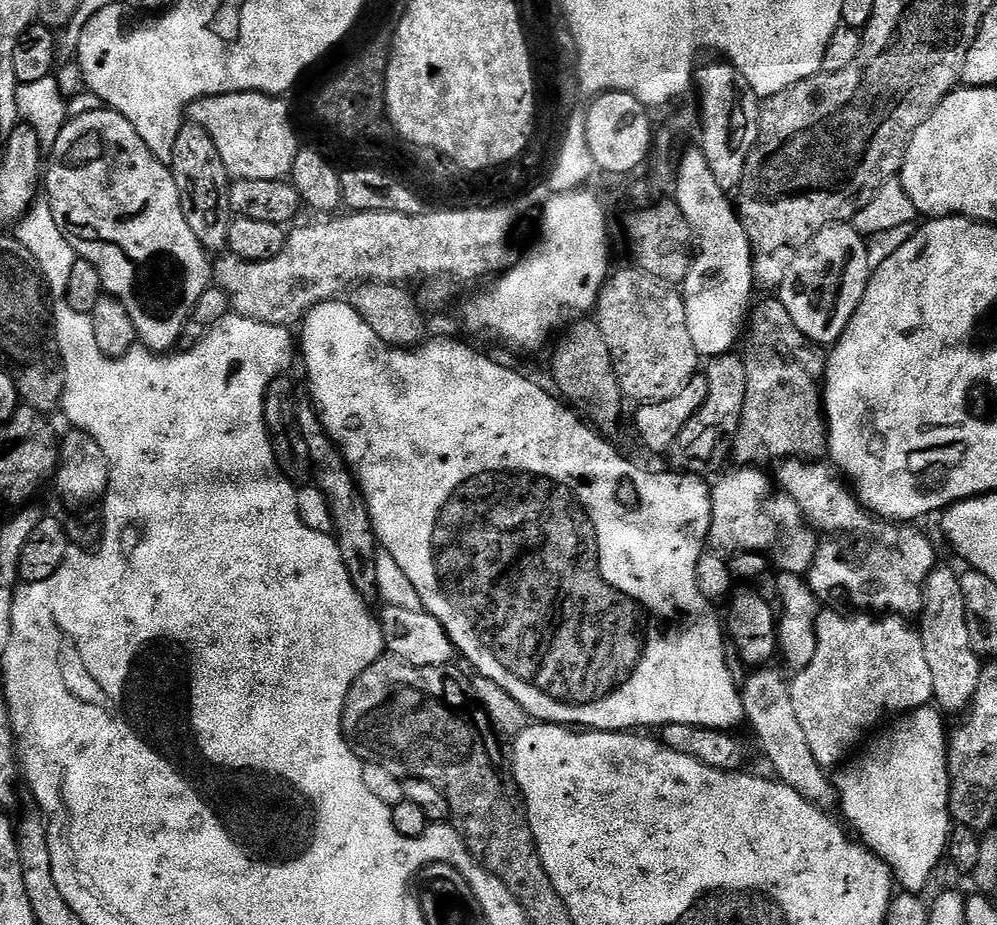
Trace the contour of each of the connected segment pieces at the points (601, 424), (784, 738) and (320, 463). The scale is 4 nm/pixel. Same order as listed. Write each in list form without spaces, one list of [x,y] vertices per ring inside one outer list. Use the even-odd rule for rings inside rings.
[[[581,318],[563,329],[555,344],[556,349],[552,352],[552,380],[557,388],[555,391],[569,405],[577,404],[572,406],[577,409],[585,408],[588,411],[587,423],[601,436],[612,438],[620,428],[622,393],[618,378],[614,374],[610,350],[606,350],[606,338],[602,338],[602,330],[595,319]]]
[[[761,666],[745,675],[740,697],[747,727],[752,727],[752,732],[756,735],[765,758],[772,763],[773,770],[777,772],[773,773],[780,783],[802,794],[806,802],[816,804],[817,807],[825,810],[835,809],[838,804],[836,785],[830,779],[829,773],[810,754],[806,734],[802,734],[802,726],[799,725],[798,718],[794,718],[789,681],[783,680],[774,669],[775,667],[772,666]]]
[[[304,402],[297,407],[296,424],[300,427],[302,442],[306,442],[306,450],[312,467],[311,479],[314,481],[315,487],[320,488],[322,494],[326,494],[326,502],[332,511],[332,532],[338,550],[342,554],[342,562],[346,566],[354,586],[360,591],[360,595],[364,597],[365,601],[372,602],[372,599],[375,601],[378,596],[377,575],[374,571],[378,541],[356,477],[352,475],[352,469],[344,461],[344,455],[336,447],[336,443],[326,434],[320,417],[316,415],[316,409],[312,407],[311,403]]]

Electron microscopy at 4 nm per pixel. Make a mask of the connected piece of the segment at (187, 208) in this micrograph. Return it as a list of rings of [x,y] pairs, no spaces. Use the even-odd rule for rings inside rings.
[[[191,122],[181,127],[178,138],[174,138],[170,167],[178,186],[182,214],[186,214],[190,230],[194,230],[194,238],[198,238],[198,242],[210,254],[223,253],[228,246],[228,231],[234,219],[228,197],[230,175],[223,166],[218,149],[204,129]]]

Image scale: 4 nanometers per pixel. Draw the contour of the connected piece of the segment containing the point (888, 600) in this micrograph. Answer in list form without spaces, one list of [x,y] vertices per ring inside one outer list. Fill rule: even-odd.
[[[888,522],[880,527],[884,528],[876,532],[876,545],[865,554],[861,564],[843,560],[836,556],[832,548],[821,547],[817,551],[806,573],[806,583],[821,605],[832,610],[859,610],[864,614],[891,614],[901,618],[915,617],[923,609],[924,580],[938,564],[935,546],[916,529],[919,527],[901,526],[896,522]]]

